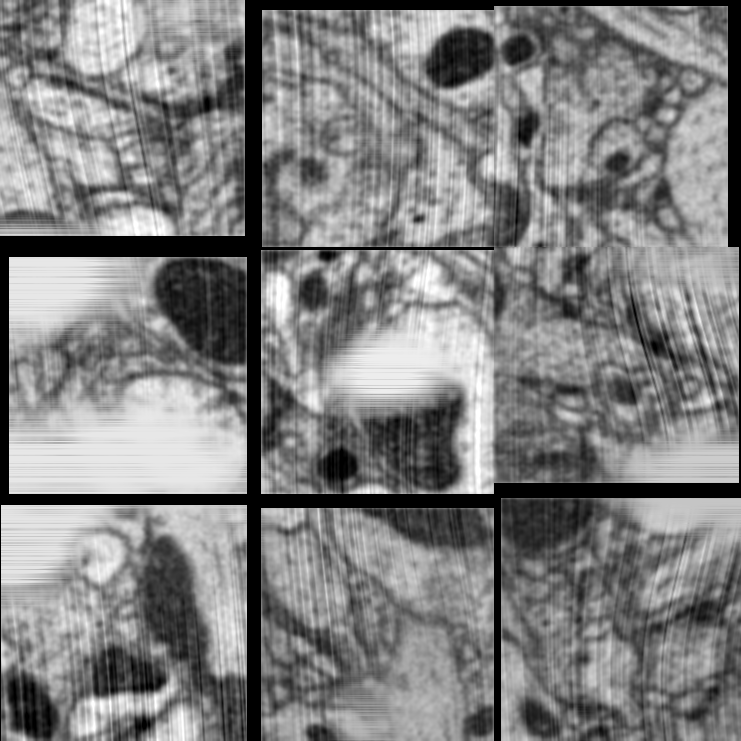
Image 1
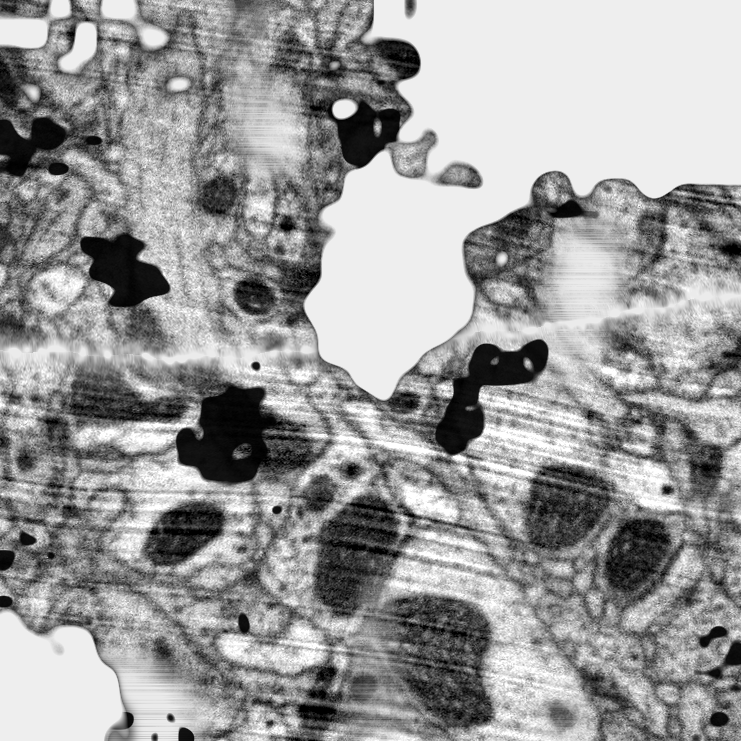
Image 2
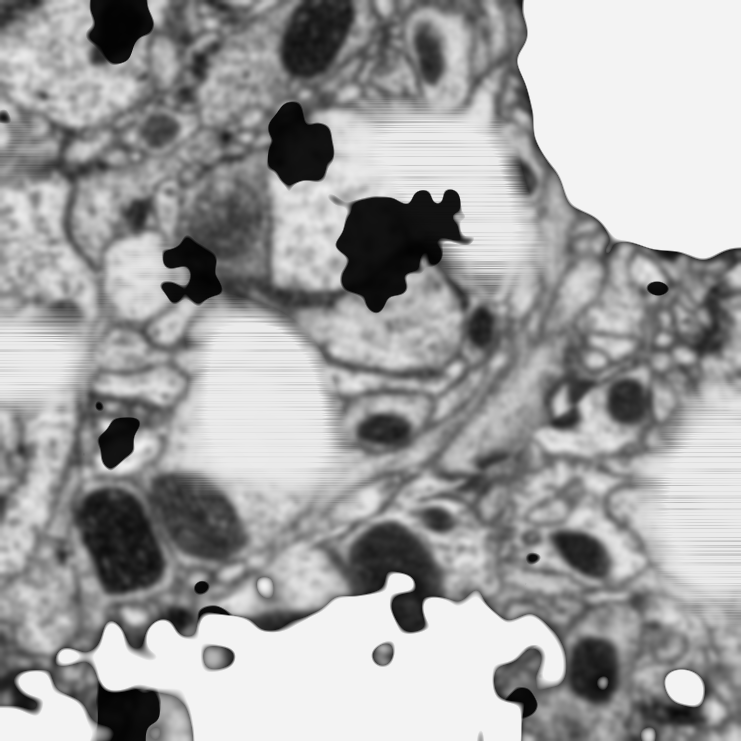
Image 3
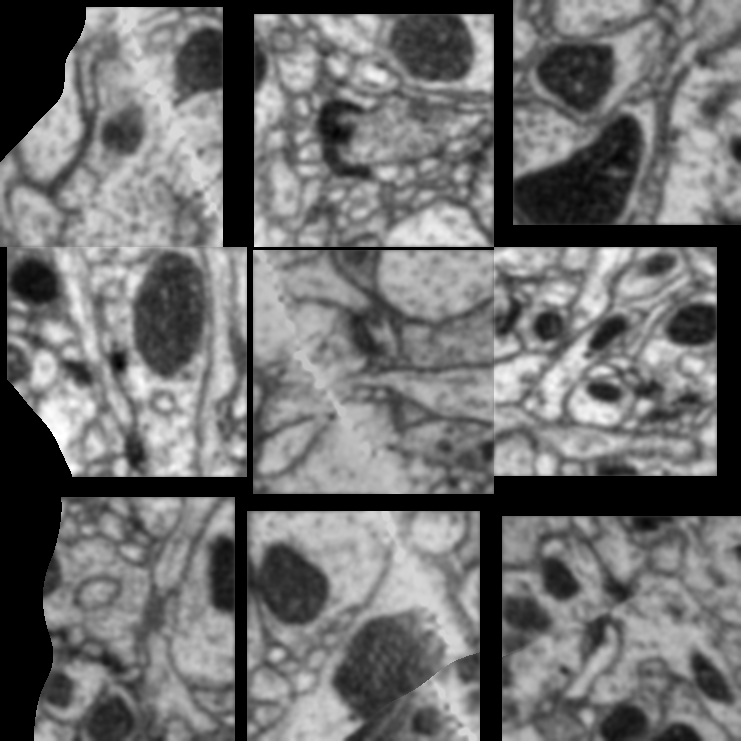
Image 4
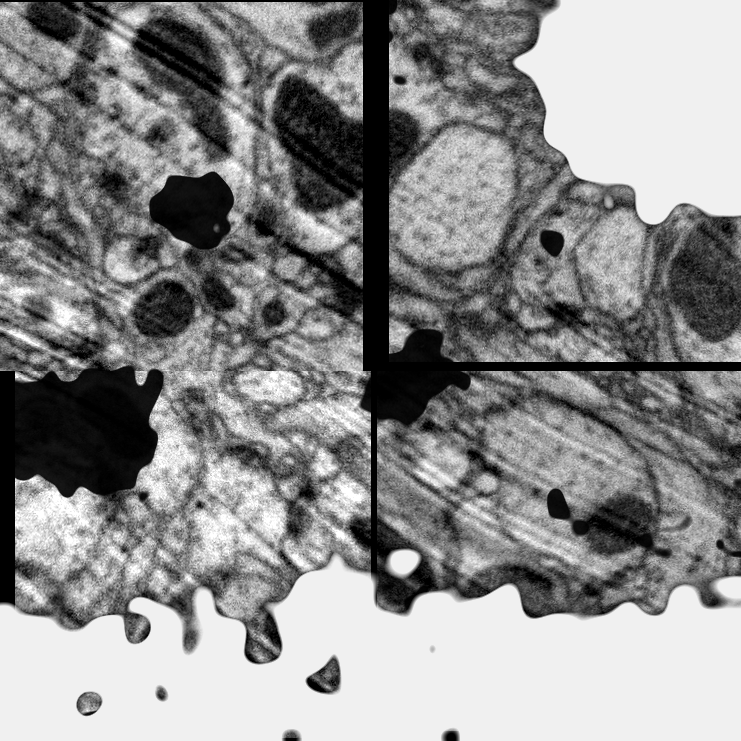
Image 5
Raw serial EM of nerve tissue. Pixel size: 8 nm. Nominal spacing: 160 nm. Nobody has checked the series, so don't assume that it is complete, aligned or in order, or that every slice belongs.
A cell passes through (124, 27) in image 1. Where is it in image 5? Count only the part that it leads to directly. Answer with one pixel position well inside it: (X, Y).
(609, 261)

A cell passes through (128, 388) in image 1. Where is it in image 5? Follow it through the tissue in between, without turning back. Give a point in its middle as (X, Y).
(451, 205)

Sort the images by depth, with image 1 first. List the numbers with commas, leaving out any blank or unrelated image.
1, 2, 3, 4, 5

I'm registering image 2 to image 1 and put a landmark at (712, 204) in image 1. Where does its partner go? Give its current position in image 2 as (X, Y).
(503, 439)

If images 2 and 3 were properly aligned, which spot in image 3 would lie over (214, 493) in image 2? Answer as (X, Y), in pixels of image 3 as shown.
(543, 516)

